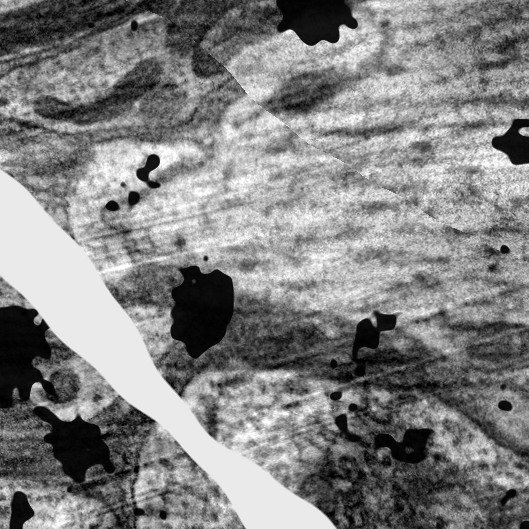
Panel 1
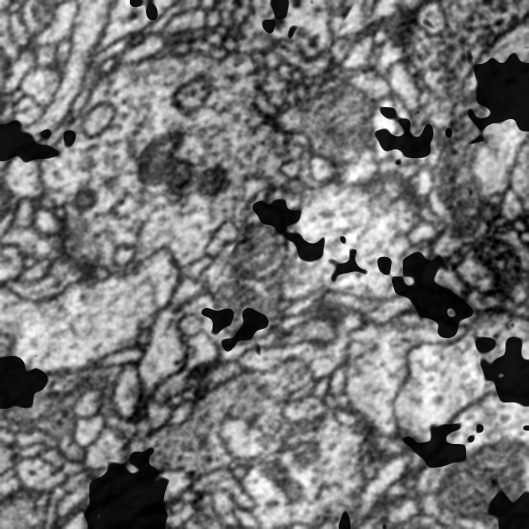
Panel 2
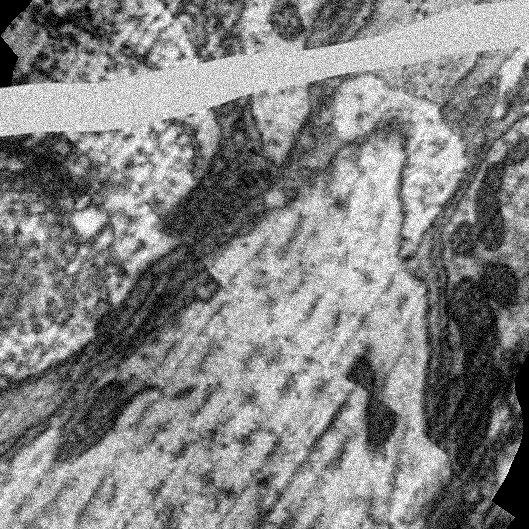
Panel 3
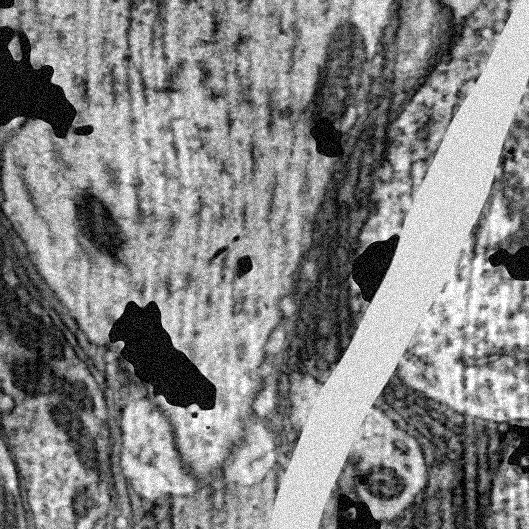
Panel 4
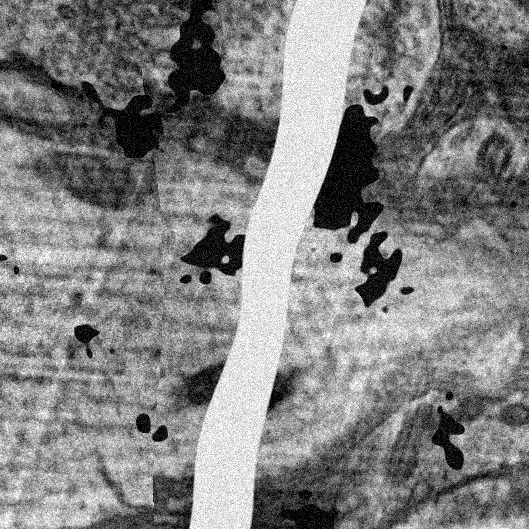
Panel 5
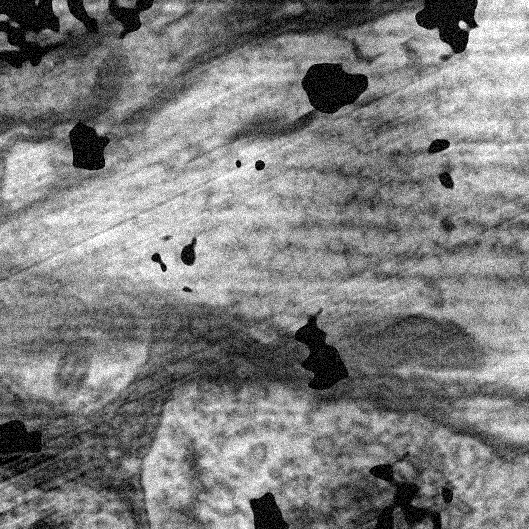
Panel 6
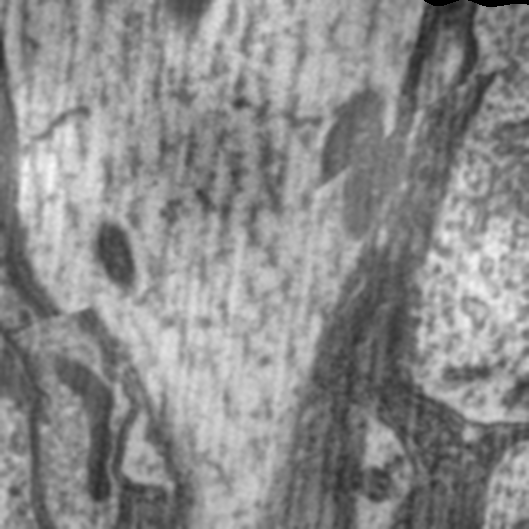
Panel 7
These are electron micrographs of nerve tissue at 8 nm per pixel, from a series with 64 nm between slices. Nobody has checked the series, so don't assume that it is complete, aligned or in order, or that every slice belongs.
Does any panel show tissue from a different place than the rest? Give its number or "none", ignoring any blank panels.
2

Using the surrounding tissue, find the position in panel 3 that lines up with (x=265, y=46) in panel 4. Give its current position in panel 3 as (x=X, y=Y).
(x=147, y=464)

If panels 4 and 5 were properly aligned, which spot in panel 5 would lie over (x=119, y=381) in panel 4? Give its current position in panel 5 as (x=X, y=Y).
(x=403, y=378)

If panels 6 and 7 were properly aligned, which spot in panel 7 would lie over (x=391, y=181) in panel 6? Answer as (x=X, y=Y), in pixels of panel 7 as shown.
(x=189, y=154)

